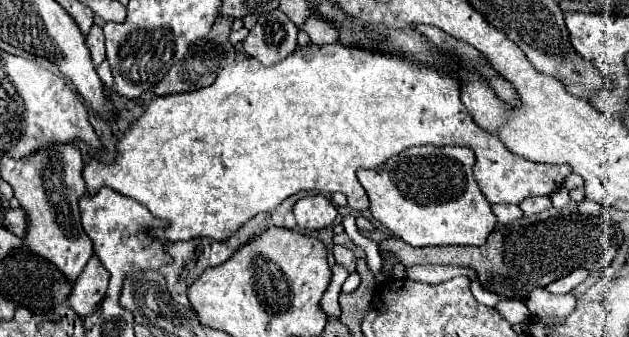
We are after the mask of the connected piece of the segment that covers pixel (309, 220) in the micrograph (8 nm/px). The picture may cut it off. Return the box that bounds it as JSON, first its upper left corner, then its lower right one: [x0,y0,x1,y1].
[294,195,336,231]

